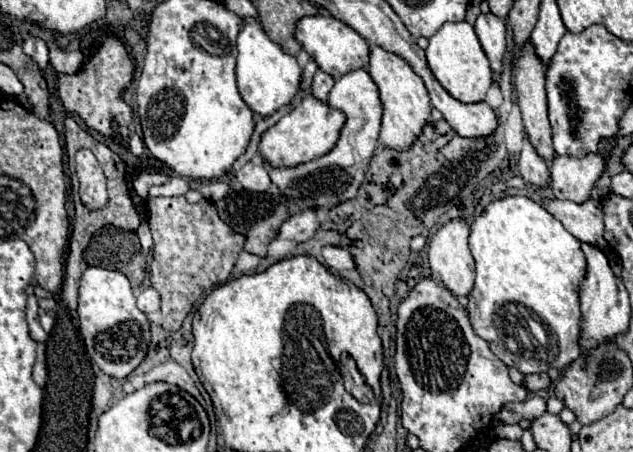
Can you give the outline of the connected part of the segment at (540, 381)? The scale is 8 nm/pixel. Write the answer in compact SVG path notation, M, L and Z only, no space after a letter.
M529 374L525 376L525 388L529 390L545 390L551 386L551 378L547 374Z

